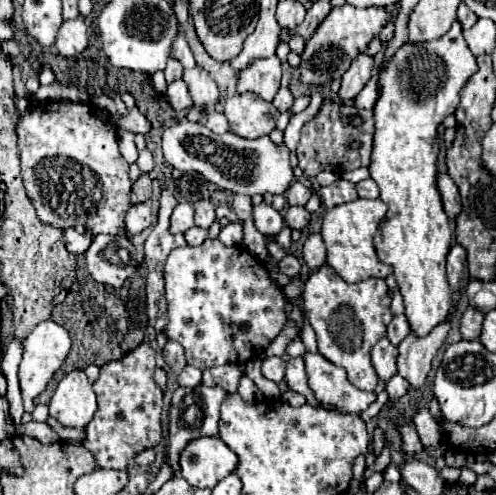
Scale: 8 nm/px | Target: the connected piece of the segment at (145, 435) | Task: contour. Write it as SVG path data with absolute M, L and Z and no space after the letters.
M140 343L122 359L100 367L100 377L94 381L98 395L98 413L84 429L82 445L94 455L100 469L128 469L138 453L152 449L162 441L162 389L154 381L154 349Z

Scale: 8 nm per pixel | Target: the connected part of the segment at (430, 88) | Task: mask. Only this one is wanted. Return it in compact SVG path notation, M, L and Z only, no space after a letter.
M458 21L450 27L448 33L434 41L424 43L404 43L378 73L378 101L374 105L374 147L370 177L380 187L380 199L388 205L388 213L382 219L378 233L374 235L374 245L378 259L386 265L392 265L394 277L398 281L400 293L406 305L406 317L414 333L424 337L442 323L450 311L450 285L446 281L446 257L450 251L450 223L442 207L440 191L436 185L438 177L438 127L444 117L456 111L460 101L460 91L466 81L478 71L476 57L468 49L466 39L462 37L462 27Z

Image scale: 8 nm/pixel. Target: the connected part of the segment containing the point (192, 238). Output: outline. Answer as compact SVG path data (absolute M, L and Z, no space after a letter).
M192 227L184 233L184 239L186 239L186 245L190 247L196 247L196 245L202 245L204 239L206 239L206 229L198 229L198 227Z

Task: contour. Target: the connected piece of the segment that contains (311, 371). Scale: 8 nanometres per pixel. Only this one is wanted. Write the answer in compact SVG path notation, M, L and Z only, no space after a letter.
M306 353L304 355L306 361L306 373L308 373L308 385L316 397L316 401L320 405L332 405L334 411L338 413L364 413L368 409L370 403L376 401L376 393L368 393L368 391L360 391L358 387L354 387L348 379L346 379L346 371L330 361L326 361L320 353Z

